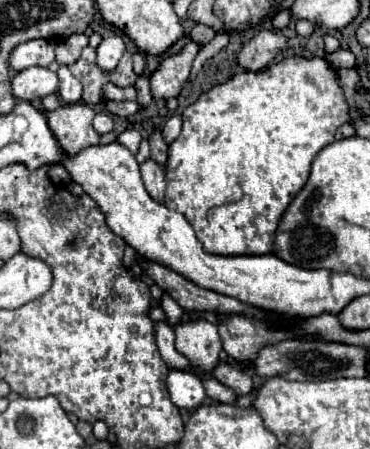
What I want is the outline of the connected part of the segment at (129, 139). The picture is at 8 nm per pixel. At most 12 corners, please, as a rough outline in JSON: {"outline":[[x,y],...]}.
{"outline":[[126,129],[117,136],[125,148],[139,148],[141,134]]}

